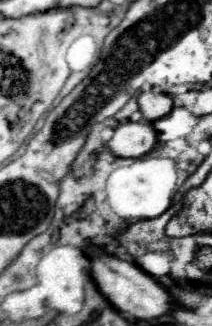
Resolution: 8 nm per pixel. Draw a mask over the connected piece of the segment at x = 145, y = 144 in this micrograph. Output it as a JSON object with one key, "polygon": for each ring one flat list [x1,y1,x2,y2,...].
{"polygon":[[120,123,114,129,114,137,108,141,108,149,118,157,144,157,158,145,158,133,152,123]]}

